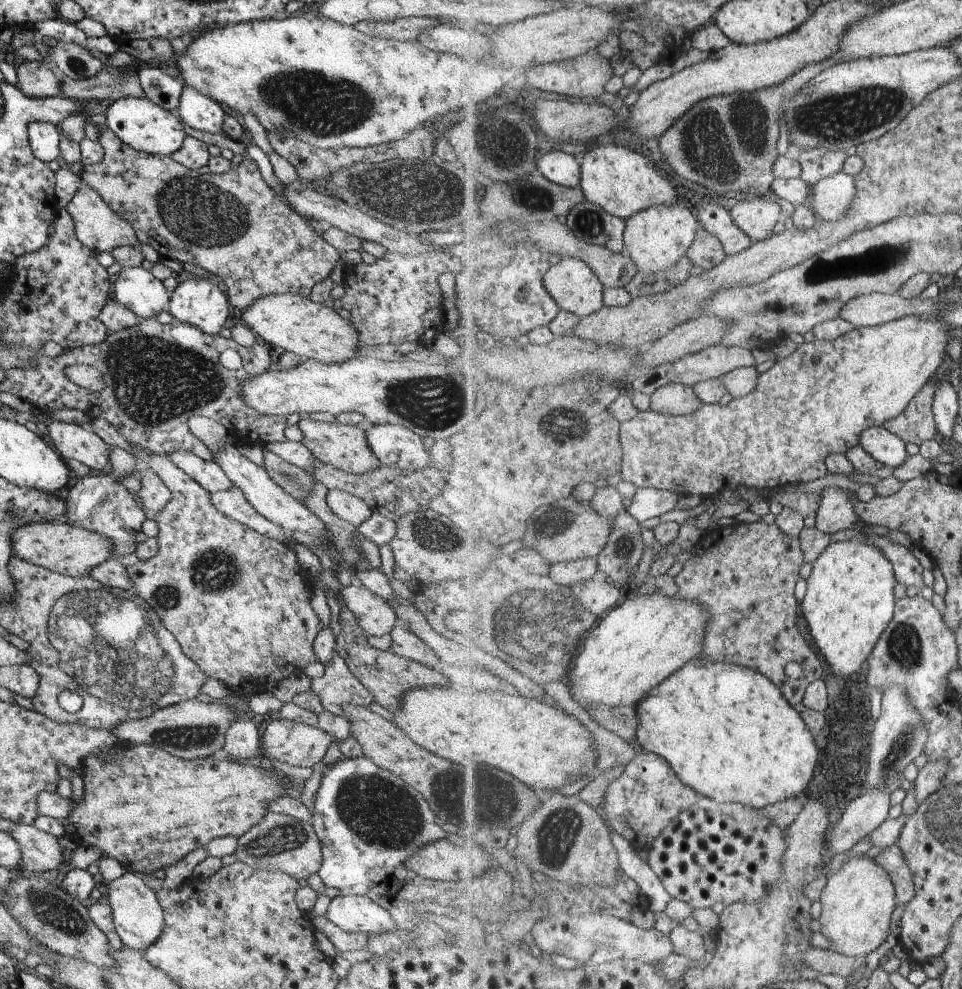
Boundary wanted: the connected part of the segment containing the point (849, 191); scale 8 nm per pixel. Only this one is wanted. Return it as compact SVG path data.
M839 171L812 185L809 206L818 220L841 221L847 219L858 195L856 175Z

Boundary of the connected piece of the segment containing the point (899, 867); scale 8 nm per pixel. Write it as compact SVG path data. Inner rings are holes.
M898 844L889 845L875 857L875 860L890 872L896 884L898 902L905 906L909 904L915 898L916 886L911 867L901 847Z

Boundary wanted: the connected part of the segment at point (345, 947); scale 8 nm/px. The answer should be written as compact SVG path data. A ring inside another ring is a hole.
M316 916L311 919L311 922L312 926L322 932L327 940L333 944L337 954L365 949L368 944L368 937L366 935L342 931L324 916Z

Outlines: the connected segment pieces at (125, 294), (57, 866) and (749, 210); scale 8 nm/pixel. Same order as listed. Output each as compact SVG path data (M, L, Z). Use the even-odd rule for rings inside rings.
M140 266L121 268L112 284L111 298L125 305L137 319L155 317L168 304L162 282Z
M14 823L8 833L20 848L20 869L29 872L60 871L65 865L63 852L57 837L35 829L33 824Z
M757 196L753 200L742 200L738 202L730 211L733 220L740 229L749 235L755 242L765 239L771 239L774 235L773 230L779 222L781 216L781 206L777 200L765 199L764 197Z

